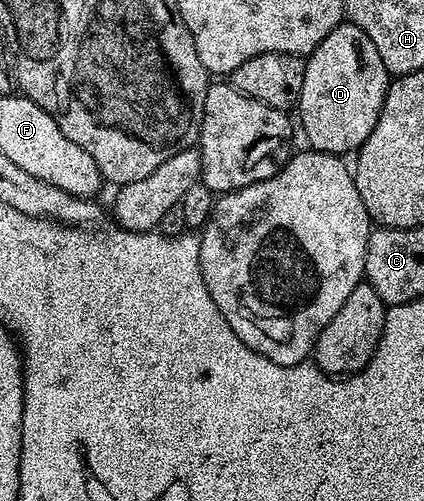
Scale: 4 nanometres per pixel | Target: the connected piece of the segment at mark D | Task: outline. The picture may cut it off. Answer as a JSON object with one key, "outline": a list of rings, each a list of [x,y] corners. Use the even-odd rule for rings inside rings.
{"outline":[[[343,22],[334,27],[332,34],[328,34],[328,38],[324,38],[324,42],[320,42],[320,46],[316,46],[316,50],[305,57],[305,61],[304,90],[300,90],[296,115],[302,119],[302,132],[310,143],[307,145],[315,152],[357,153],[380,118],[380,110],[384,106],[386,91],[389,90],[392,79],[379,51],[360,26]]]}

